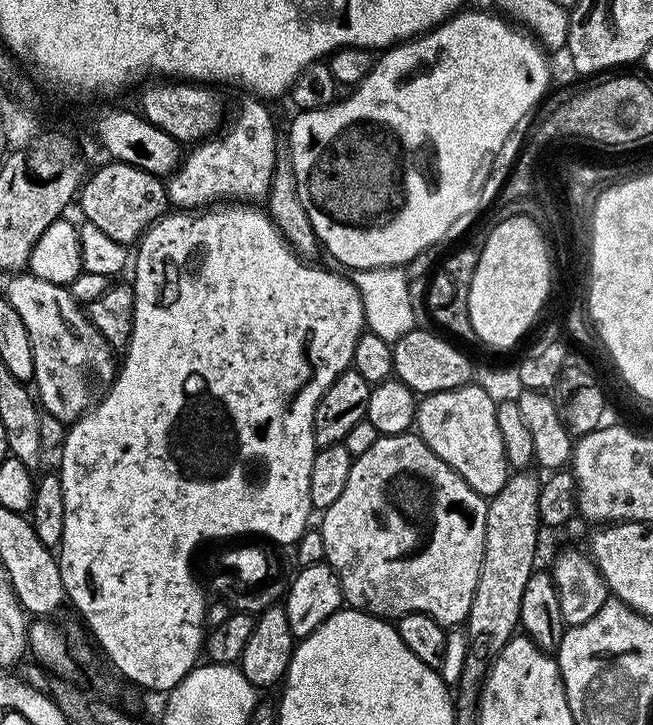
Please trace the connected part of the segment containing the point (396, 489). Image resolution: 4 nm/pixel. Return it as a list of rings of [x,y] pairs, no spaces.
[[[415,431],[380,435],[366,454],[353,459],[341,496],[334,506],[323,509],[324,517],[318,521],[322,542],[326,542],[325,561],[338,574],[347,607],[389,622],[417,612],[430,614],[445,626],[463,625],[478,590],[488,503]]]

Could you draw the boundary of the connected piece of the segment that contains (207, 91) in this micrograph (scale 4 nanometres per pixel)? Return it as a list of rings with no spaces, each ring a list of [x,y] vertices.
[[[148,82],[140,90],[139,111],[151,124],[179,140],[181,145],[195,146],[217,135],[225,123],[224,108],[216,101],[211,87],[196,82]]]

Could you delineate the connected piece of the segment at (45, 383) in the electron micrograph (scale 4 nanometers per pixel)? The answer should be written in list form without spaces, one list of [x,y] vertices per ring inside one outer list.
[[[24,270],[19,274],[12,274],[7,277],[8,285],[5,286],[3,295],[10,302],[10,306],[14,306],[14,310],[18,310],[18,314],[22,317],[22,322],[26,322],[26,334],[30,334],[30,350],[34,350],[34,374],[32,380],[35,395],[38,397],[38,404],[47,415],[58,419],[65,426],[72,423],[72,419],[62,414],[62,376],[70,370],[70,360],[64,360],[64,348],[70,348],[70,342],[74,342],[74,338],[70,336],[82,336],[84,330],[88,330],[88,334],[94,331],[95,326],[88,320],[87,311],[82,310],[82,304],[72,296],[71,291],[65,285],[48,282],[43,278],[33,276],[30,271]]]

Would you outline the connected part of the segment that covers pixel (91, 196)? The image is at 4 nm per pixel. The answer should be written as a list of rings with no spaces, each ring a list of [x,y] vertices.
[[[107,163],[83,181],[78,193],[80,212],[87,223],[98,226],[98,230],[105,232],[109,238],[114,238],[114,242],[132,246],[152,223],[169,211],[168,190],[161,177],[146,170],[138,170],[138,166]]]

